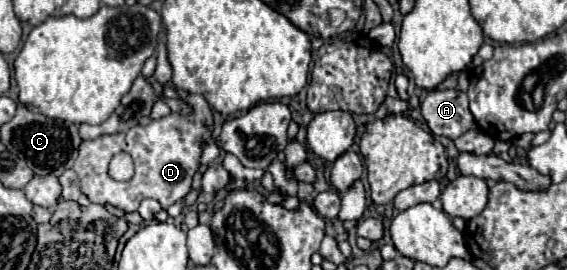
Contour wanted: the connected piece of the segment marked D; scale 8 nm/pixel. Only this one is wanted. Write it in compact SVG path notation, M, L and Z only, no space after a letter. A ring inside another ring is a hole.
M190 94L184 101L191 107L190 114L186 116L170 112L168 116L152 120L146 126L134 126L128 132L104 134L82 142L78 160L72 168L80 178L82 194L86 194L94 204L110 204L124 212L136 212L144 198L156 198L162 208L182 200L192 190L192 178L200 168L202 150L212 142L214 130L212 108L204 96ZM118 152L128 152L134 160L136 172L128 182L116 182L108 176L108 162Z

